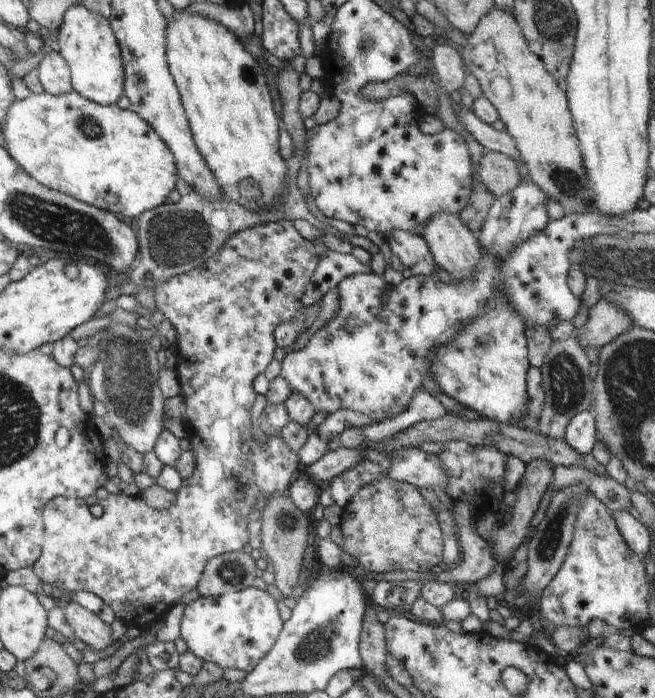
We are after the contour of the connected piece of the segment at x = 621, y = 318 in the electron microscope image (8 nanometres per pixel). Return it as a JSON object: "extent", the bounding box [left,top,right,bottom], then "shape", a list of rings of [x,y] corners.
{"extent":[576,298,634,348],"shape":[[[602,298],[590,308],[587,323],[582,330],[576,331],[576,338],[584,348],[600,348],[632,326],[634,324],[629,314],[612,301]]]}

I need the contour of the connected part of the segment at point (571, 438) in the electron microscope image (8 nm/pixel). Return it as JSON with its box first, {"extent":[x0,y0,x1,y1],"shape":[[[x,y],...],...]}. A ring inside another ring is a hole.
{"extent":[565,411,597,456],"shape":[[[582,411],[571,418],[565,430],[566,441],[581,456],[586,456],[592,452],[597,441],[597,430],[595,418],[589,411]]]}

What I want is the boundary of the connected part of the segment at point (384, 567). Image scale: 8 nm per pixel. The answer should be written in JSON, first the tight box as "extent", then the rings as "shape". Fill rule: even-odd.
{"extent":[339,476,443,572],"shape":[[[383,476],[361,488],[343,508],[339,524],[344,540],[343,550],[354,556],[368,572],[428,572],[432,566],[442,565],[443,538],[436,515],[431,503],[419,492],[418,486]]]}

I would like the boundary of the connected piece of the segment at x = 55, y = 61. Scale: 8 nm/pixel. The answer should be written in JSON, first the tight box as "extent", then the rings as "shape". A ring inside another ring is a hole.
{"extent":[35,51,73,96],"shape":[[[59,51],[46,53],[35,71],[46,93],[60,96],[73,90],[69,66]]]}

